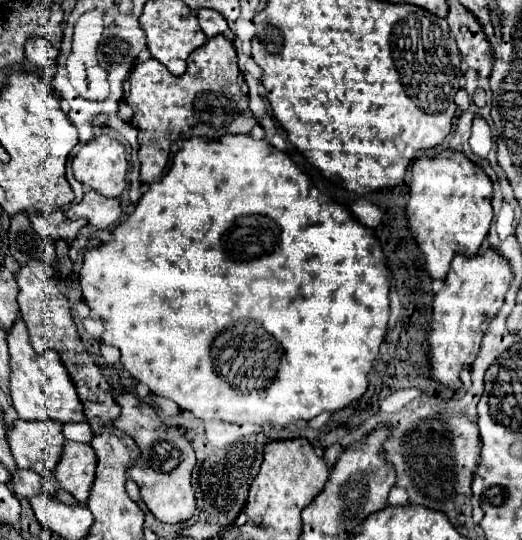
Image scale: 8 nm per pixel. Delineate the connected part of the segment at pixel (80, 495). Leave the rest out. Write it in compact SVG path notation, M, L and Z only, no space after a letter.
M65 442L63 458L52 470L55 480L61 488L71 492L79 504L85 504L89 498L91 484L95 480L95 452L89 444Z

